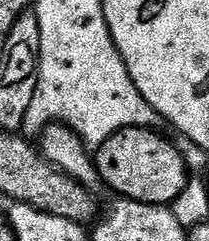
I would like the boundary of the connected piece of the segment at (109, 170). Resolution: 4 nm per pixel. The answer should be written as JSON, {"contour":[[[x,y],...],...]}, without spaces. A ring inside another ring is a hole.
{"contour":[[[125,127],[115,133],[103,146],[96,148],[95,162],[97,164],[97,177],[103,184],[106,183],[114,192],[114,196],[122,199],[131,199],[135,203],[156,203],[158,205],[171,205],[185,194],[185,187],[189,184],[189,170],[185,167],[185,159],[181,150],[171,138],[164,139],[160,130],[148,127]]]}

